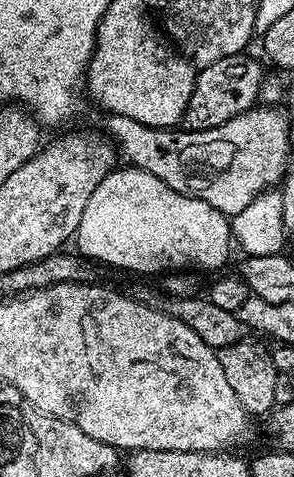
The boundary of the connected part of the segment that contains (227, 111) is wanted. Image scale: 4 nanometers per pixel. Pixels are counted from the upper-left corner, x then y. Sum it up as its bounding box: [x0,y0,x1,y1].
[183,57,265,133]

